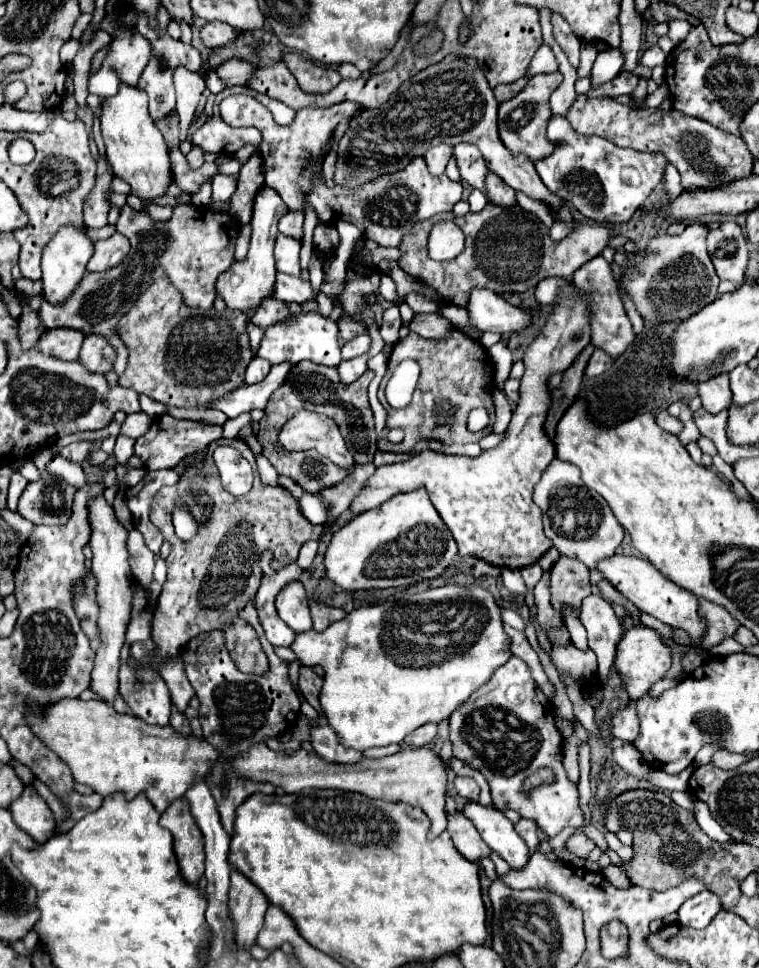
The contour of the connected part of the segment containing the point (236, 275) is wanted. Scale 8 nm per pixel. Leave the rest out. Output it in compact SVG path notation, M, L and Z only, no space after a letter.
M267 184L257 192L255 202L253 202L253 216L251 216L251 246L249 254L243 262L235 262L231 270L223 272L217 278L215 292L223 296L227 308L231 310L247 310L247 308L257 308L263 298L271 296L273 292L273 280L275 280L275 258L273 258L273 244L277 238L277 222L279 218L287 212L285 202L281 196L269 188Z

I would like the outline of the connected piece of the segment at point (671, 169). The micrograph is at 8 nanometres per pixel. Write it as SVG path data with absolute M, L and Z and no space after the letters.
M667 164L663 180L665 180L663 188L669 194L669 198L675 198L681 192L681 178L679 178L679 172L677 172L677 168L673 164Z

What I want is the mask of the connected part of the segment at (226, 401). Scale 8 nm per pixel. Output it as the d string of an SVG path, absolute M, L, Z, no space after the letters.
M289 362L271 366L271 372L267 374L267 378L263 382L257 382L251 386L243 384L235 392L229 392L227 396L219 398L213 404L213 408L225 412L227 418L237 418L241 412L251 412L255 408L263 410L267 406L267 400L271 398L271 394L277 388L281 388L281 384L287 380L291 368L293 368L293 364L289 364Z

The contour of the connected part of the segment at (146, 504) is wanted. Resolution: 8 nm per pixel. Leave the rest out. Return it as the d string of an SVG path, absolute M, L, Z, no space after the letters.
M171 469L149 471L137 486L127 488L127 492L125 492L127 494L127 506L133 514L133 524L143 534L149 550L153 550L155 554L159 552L159 546L163 542L163 534L151 522L151 518L149 518L151 510L149 508L151 508L153 498L157 496L159 488L163 488L165 484L177 484L177 480L179 480L179 474Z

